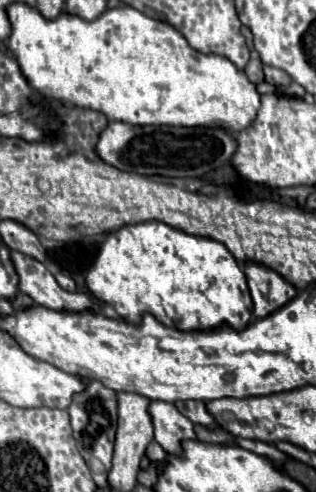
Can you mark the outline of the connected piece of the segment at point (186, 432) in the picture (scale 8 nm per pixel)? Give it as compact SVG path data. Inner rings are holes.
M150 401L148 413L154 425L154 441L162 445L168 453L180 453L182 439L196 439L194 425L188 417L184 417L174 403L166 401Z

